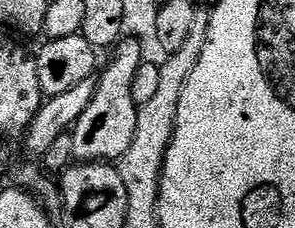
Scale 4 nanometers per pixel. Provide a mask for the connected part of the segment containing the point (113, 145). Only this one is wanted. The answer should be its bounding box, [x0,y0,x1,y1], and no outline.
[71,39,142,163]

